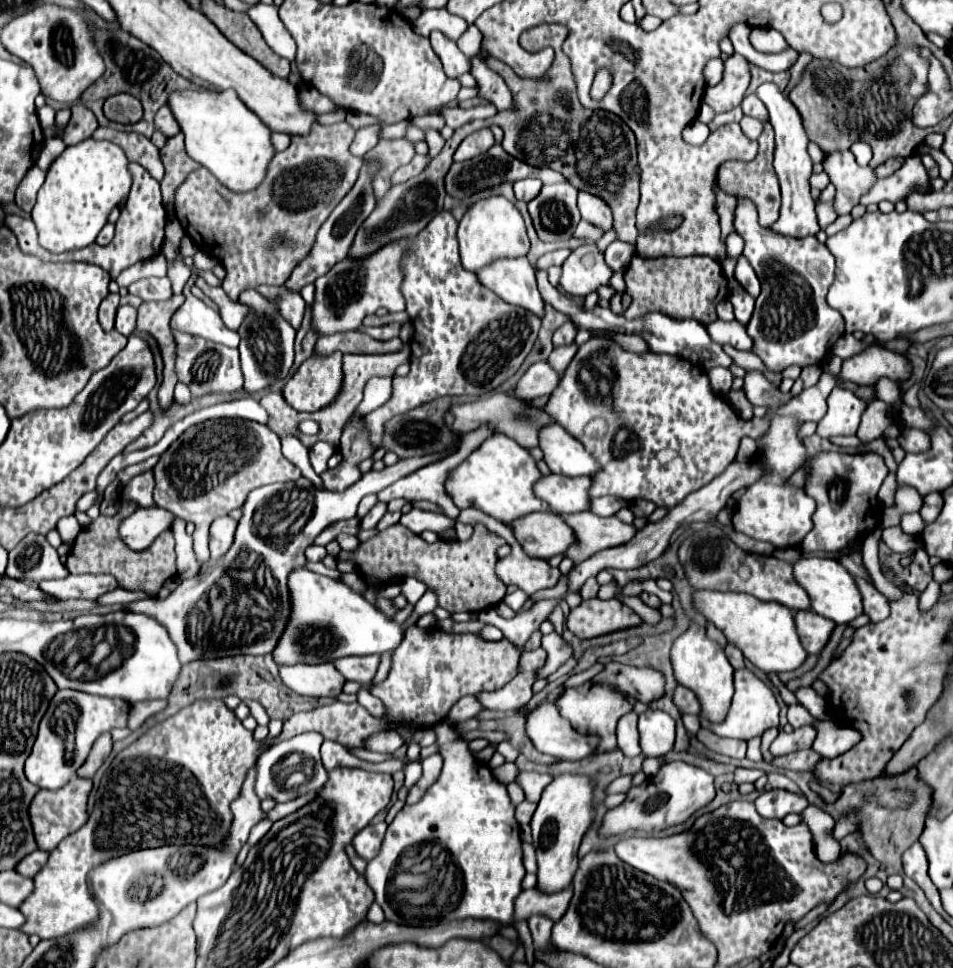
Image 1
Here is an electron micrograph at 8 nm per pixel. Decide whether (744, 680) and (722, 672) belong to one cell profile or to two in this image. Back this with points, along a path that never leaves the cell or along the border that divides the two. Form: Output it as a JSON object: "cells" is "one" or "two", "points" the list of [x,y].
{"cells":"two","points":[[700,719],[710,723],[725,721],[731,707],[732,697],[734,696],[734,671]]}

